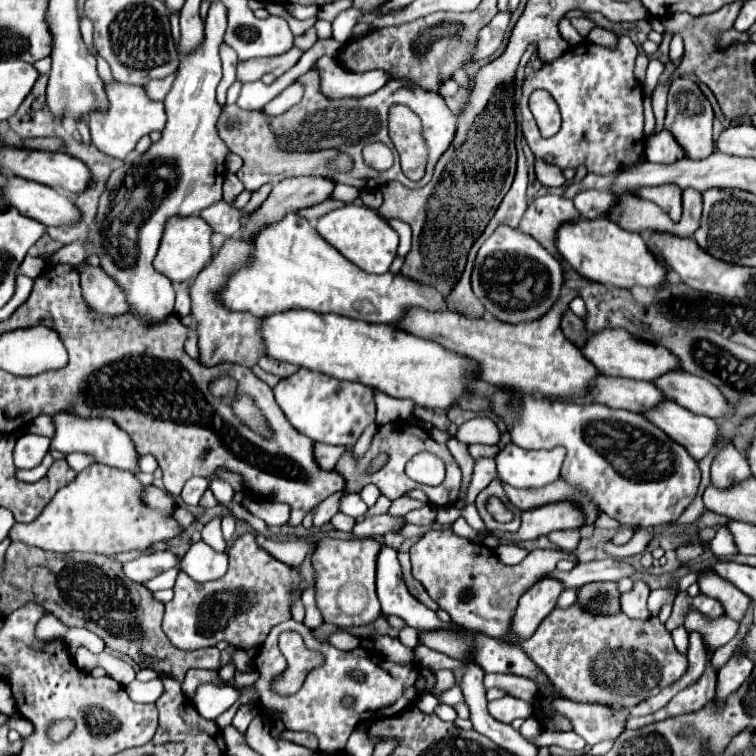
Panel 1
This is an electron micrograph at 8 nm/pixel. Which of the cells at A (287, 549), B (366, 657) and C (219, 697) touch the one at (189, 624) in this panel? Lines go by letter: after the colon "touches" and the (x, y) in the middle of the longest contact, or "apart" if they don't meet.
A: touches (270, 553)
B: touches (271, 629)
C: apart

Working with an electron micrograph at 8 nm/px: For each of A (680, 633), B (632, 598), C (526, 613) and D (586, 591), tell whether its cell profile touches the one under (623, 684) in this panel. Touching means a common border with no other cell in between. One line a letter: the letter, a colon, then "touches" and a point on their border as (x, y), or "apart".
A: touches (675, 645)
B: touches (634, 618)
C: touches (537, 627)
D: touches (593, 614)

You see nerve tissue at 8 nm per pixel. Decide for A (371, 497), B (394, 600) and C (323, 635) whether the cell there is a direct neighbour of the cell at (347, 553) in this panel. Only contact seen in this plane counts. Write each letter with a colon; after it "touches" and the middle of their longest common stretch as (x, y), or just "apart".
A: apart
B: touches (375, 581)
C: touches (334, 623)

